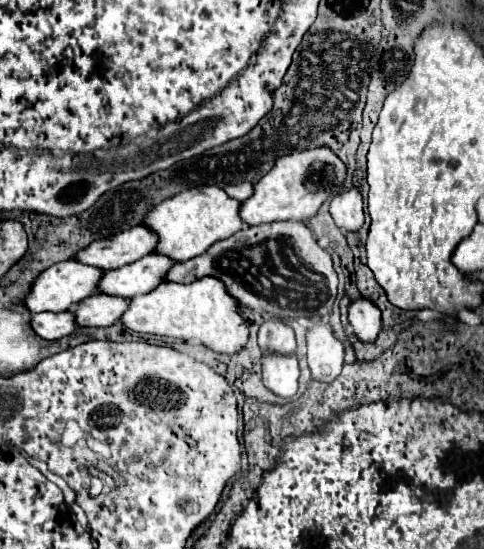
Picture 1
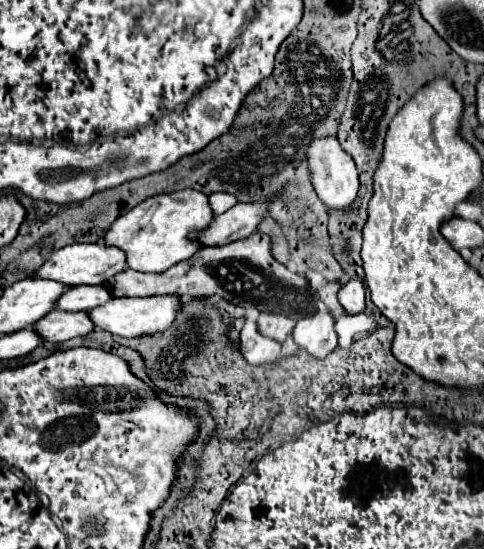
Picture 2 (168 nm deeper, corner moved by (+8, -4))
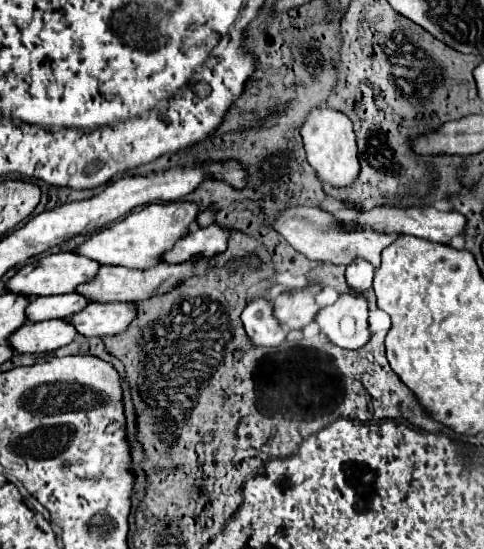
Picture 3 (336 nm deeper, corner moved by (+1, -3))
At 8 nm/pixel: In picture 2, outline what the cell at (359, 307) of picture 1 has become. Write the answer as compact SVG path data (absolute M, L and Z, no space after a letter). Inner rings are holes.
M360 278L350 280L348 284L342 286L342 290L338 292L338 300L342 304L342 308L346 310L346 314L360 314L366 310L366 290Z

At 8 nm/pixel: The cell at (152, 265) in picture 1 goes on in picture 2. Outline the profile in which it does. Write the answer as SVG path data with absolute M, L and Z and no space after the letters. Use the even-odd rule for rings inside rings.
M72 286L58 300L56 308L60 310L92 310L112 300L112 288L104 286Z

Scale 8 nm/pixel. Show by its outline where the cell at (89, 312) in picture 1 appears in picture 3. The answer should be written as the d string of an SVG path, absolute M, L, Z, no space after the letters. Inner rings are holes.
M51 319L21 325L7 343L17 353L49 353L69 345L75 337L77 331L73 325L63 319Z

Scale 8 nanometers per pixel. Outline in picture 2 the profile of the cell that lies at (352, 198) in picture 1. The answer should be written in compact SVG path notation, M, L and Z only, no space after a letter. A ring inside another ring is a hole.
M336 138L314 140L308 148L308 164L310 164L310 172L312 172L314 190L328 210L346 210L346 206L352 206L352 202L358 194L358 170L354 166L352 158L340 148Z

